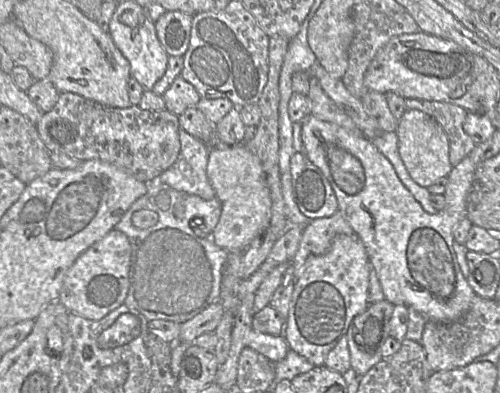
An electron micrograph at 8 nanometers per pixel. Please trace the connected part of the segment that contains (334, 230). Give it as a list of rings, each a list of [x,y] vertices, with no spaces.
[[[340,210],[330,217],[314,219],[304,227],[298,251],[291,261],[297,280],[303,273],[306,261],[310,257],[325,254],[334,238],[340,234],[354,234]]]

